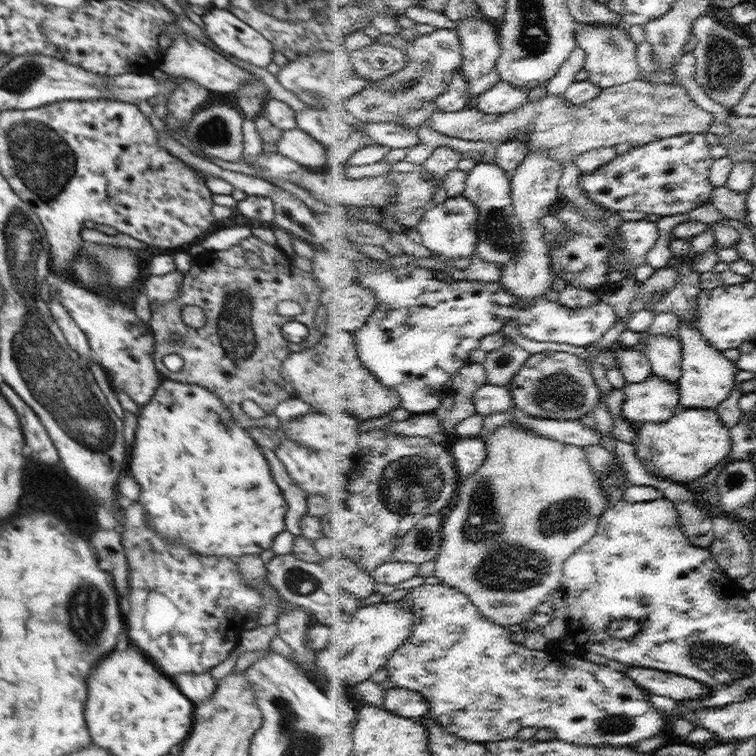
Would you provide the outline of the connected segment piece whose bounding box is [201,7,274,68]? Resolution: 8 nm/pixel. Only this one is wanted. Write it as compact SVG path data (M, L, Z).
M213 7L201 18L209 39L220 53L226 52L262 68L273 61L273 44L228 9Z

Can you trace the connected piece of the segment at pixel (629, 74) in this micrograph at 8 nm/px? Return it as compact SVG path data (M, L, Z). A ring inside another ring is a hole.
M581 23L577 29L577 40L579 47L586 52L585 68L589 72L589 80L598 84L603 90L613 88L622 84L629 84L642 77L642 68L638 60L638 42L628 32L628 27L622 25L610 25L608 23Z

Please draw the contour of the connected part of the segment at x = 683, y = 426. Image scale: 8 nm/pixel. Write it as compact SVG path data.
M685 408L665 423L644 423L638 432L635 453L640 455L644 466L662 476L662 480L678 479L680 483L696 484L698 478L705 476L712 468L733 452L732 428L726 426L718 410L708 408Z

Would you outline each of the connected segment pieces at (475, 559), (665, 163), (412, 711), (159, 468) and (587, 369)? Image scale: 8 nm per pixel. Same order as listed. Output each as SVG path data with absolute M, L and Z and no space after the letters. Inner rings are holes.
M514 422L506 423L497 431L488 431L485 428L480 436L487 440L488 460L484 463L482 469L468 475L468 477L464 477L462 481L459 501L445 519L444 530L442 530L444 531L445 540L441 556L437 560L435 576L440 578L443 583L464 591L490 620L505 627L510 626L510 624L524 625L526 620L530 620L538 612L538 607L558 591L558 588L561 588L568 560L574 554L577 554L590 540L594 540L594 536L598 534L602 516L606 514L609 509L608 506L610 506L610 495L604 489L598 473L594 471L588 451L583 446L564 443L558 439L540 435L540 433Z
M688 133L633 147L608 166L592 174L583 173L580 183L592 199L608 209L678 216L713 202L716 185L710 174L716 161L706 133Z
M393 687L384 690L384 706L390 711L404 717L421 720L432 710L430 699L420 692L410 688Z
M164 378L150 402L142 406L137 420L130 472L136 482L142 484L142 506L158 532L184 542L200 555L236 558L245 554L259 555L272 548L274 538L286 531L286 499L249 428L240 428L222 399L202 385Z
M540 352L540 354L530 356L530 360L527 360L524 368L516 374L514 382L512 382L512 394L517 408L528 412L530 416L554 420L579 420L597 409L602 397L602 389L592 374L590 361L586 361L576 354L568 354L568 352Z

